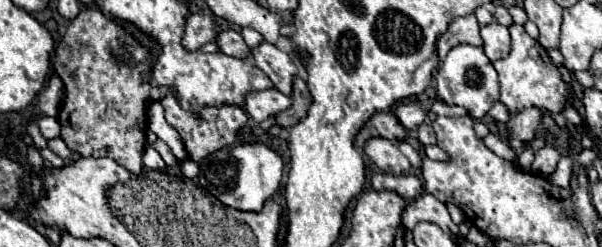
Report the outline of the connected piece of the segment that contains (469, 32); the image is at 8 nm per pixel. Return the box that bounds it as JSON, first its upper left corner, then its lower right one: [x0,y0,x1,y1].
[437,16,483,60]

